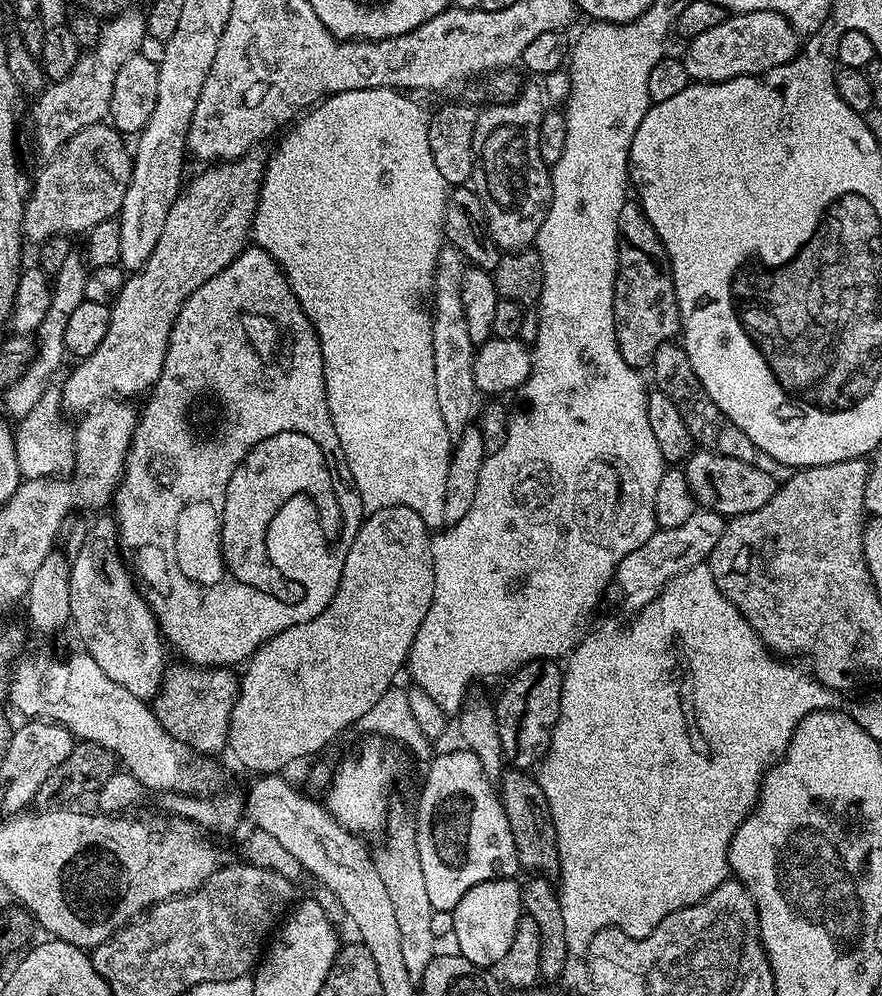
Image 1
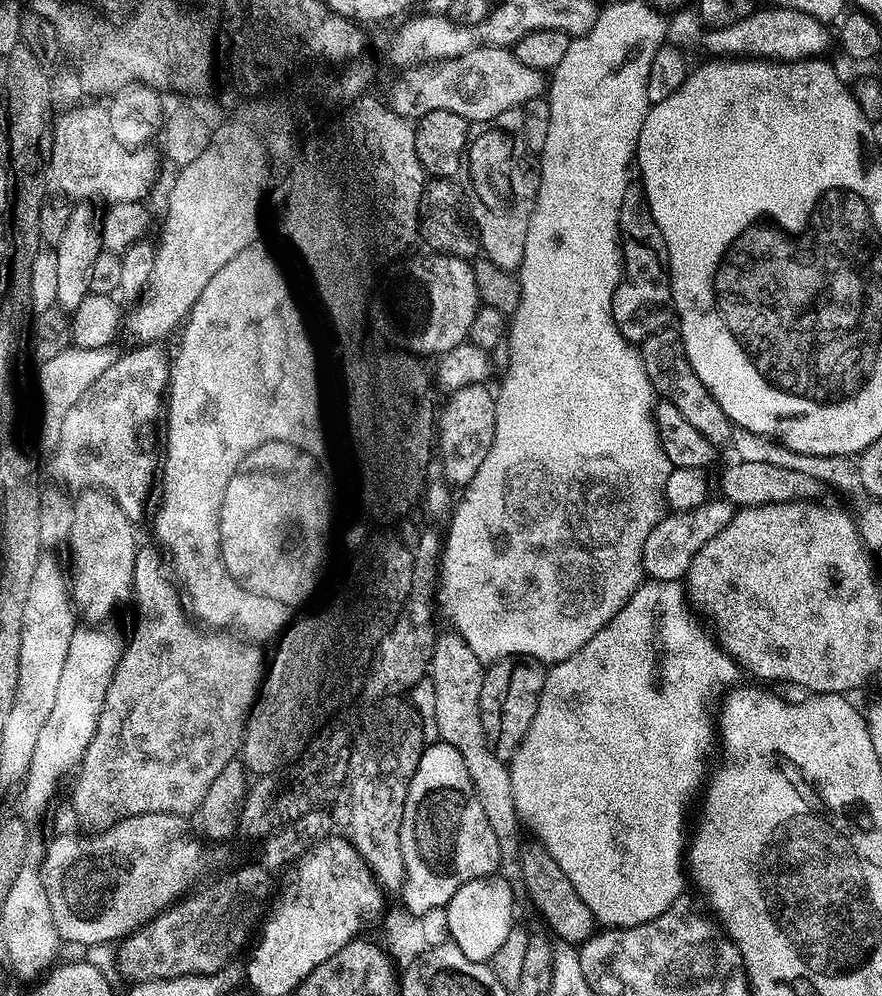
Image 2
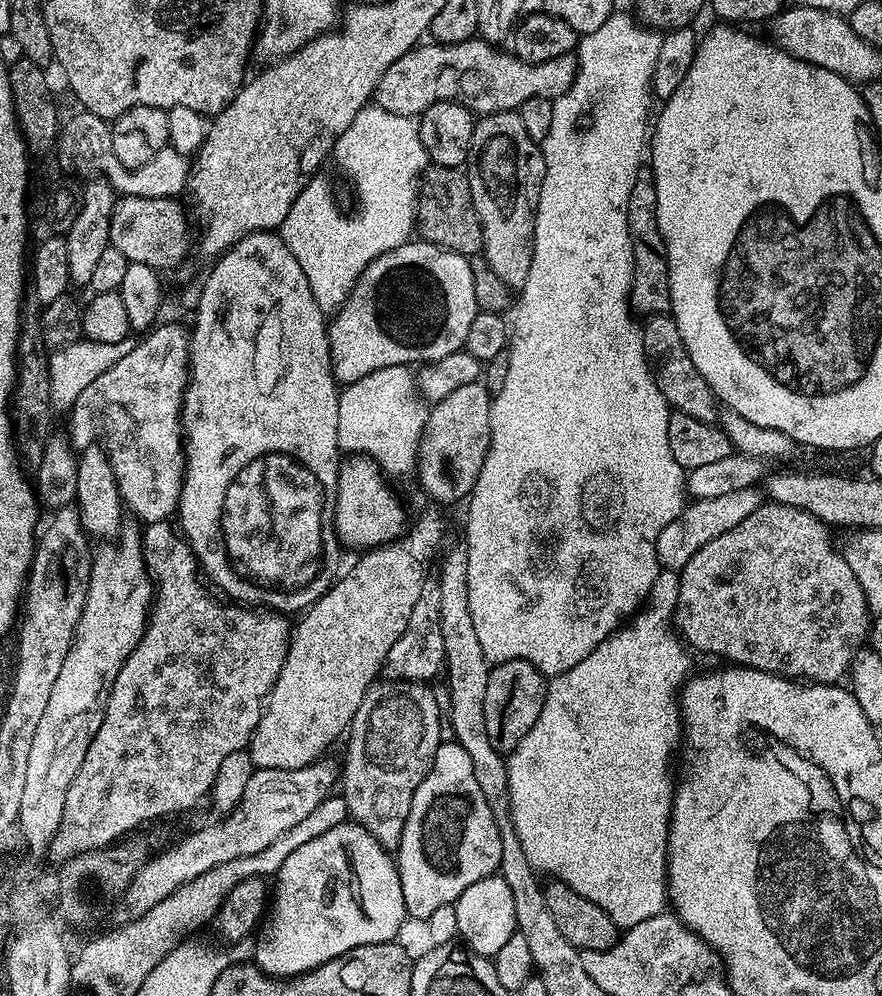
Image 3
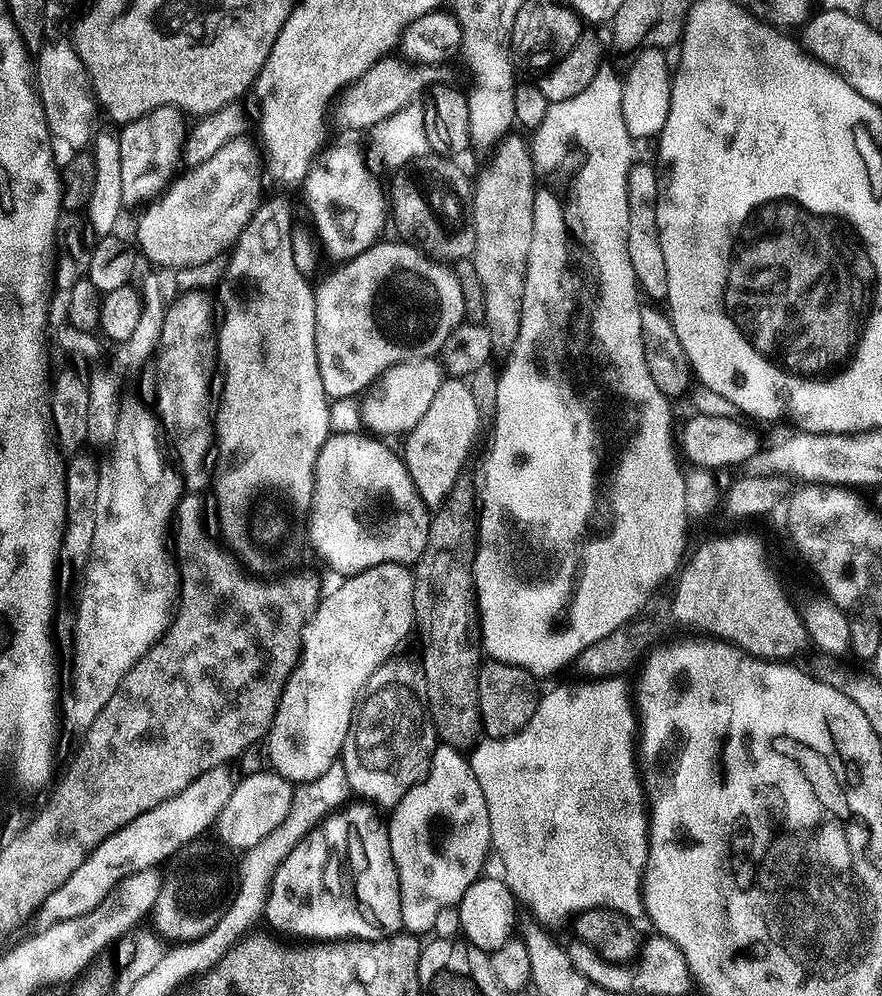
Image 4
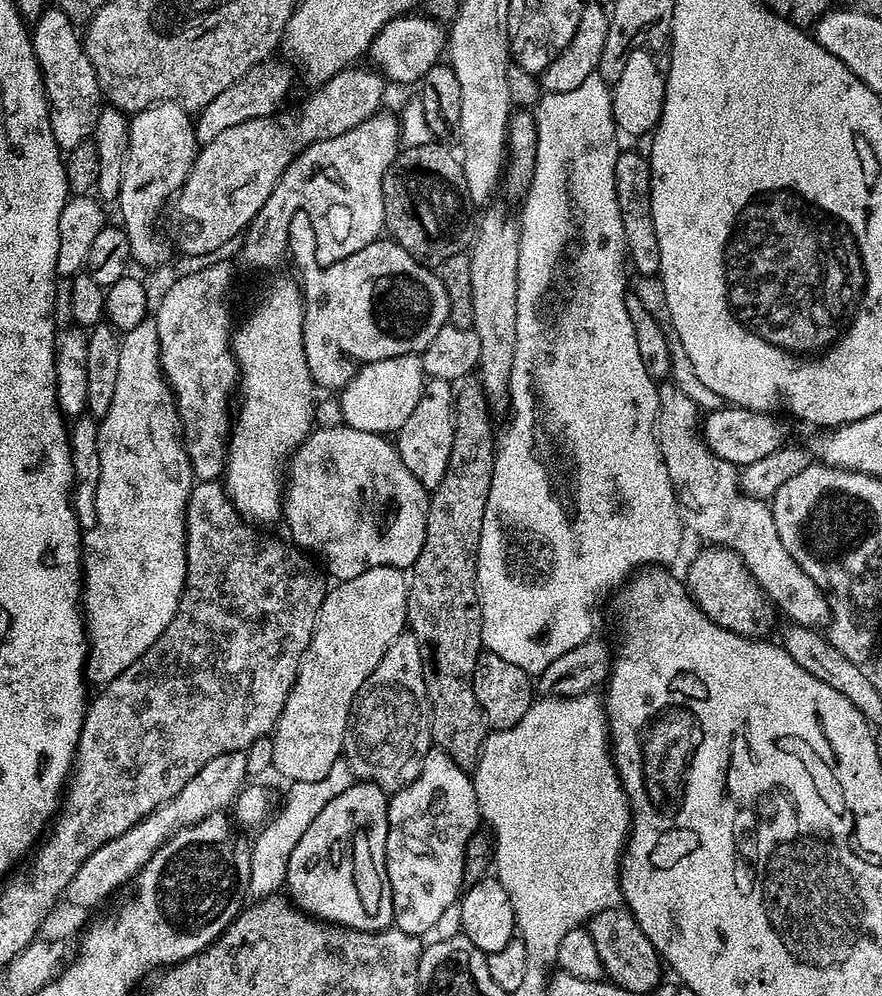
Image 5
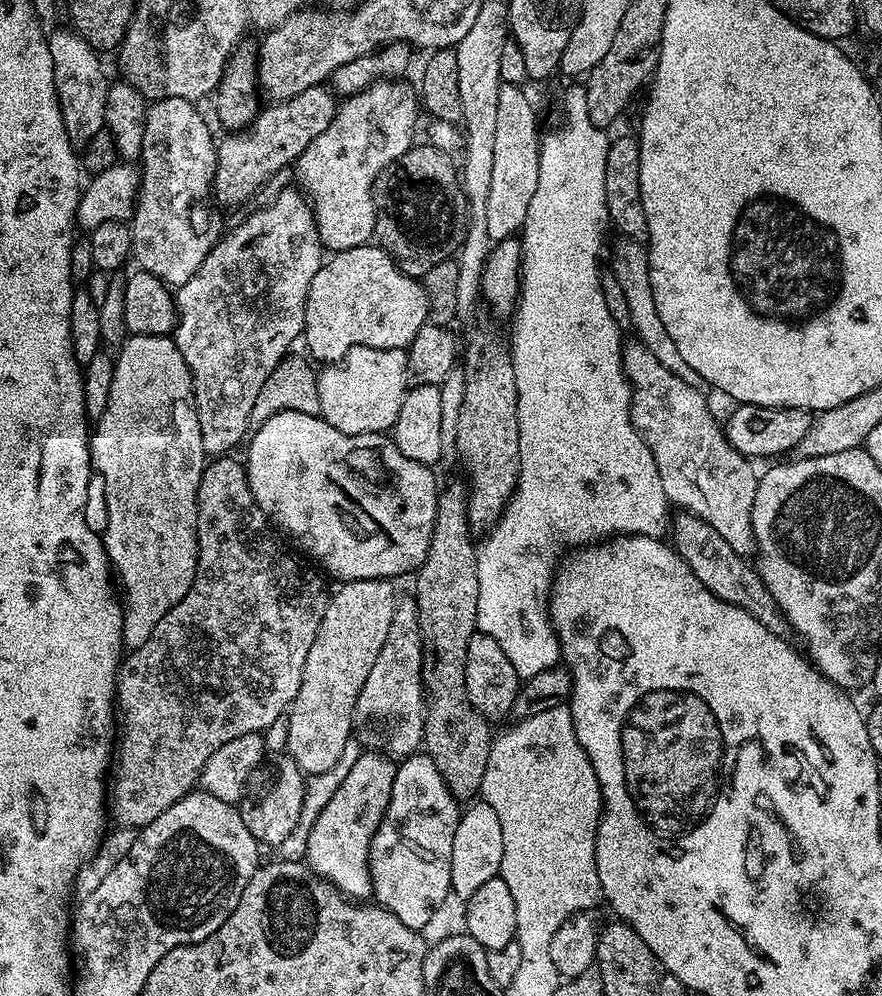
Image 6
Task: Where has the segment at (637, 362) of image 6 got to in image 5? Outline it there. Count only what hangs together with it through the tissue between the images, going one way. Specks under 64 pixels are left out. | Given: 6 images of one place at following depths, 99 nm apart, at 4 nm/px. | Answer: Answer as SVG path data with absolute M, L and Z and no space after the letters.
M664 384L659 389L660 419L657 440L660 443L660 453L666 464L667 474L676 490L676 504L679 506L682 525L691 535L694 533L704 540L702 542L705 545L729 548L731 552L737 552L752 577L760 583L764 595L775 607L777 604L788 615L787 619L791 623L815 629L827 625L830 613L824 589L816 585L814 580L798 566L798 562L790 558L786 546L782 546L782 538L778 538L778 528L774 526L771 507L763 500L746 495L740 489L740 473L737 465L718 458L718 454L714 454L705 446L700 433L700 409L694 406L694 402L678 391L675 385Z

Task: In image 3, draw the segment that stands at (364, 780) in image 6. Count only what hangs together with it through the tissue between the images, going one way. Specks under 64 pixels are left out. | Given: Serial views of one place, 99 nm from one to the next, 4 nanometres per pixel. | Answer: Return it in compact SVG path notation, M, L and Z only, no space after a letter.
M345 822L326 830L314 842L298 846L276 872L270 892L270 911L263 925L260 945L256 948L254 963L268 976L291 978L301 976L312 968L322 966L351 948L367 944L387 944L395 941L400 927L406 921L400 871L389 849L383 848L361 824Z

